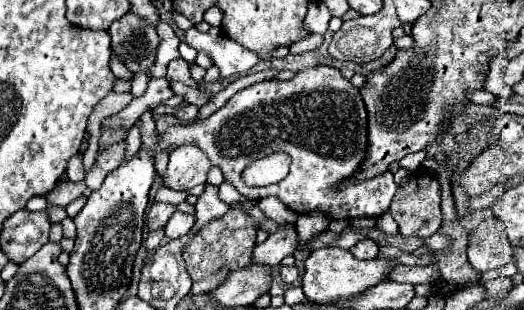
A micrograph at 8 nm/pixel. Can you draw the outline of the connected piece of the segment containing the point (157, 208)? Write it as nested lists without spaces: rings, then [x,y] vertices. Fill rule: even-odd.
[[[153,202],[149,212],[147,212],[147,228],[149,230],[161,230],[167,220],[171,218],[171,214],[175,212],[177,208],[171,206],[171,204],[165,204],[165,202]]]

